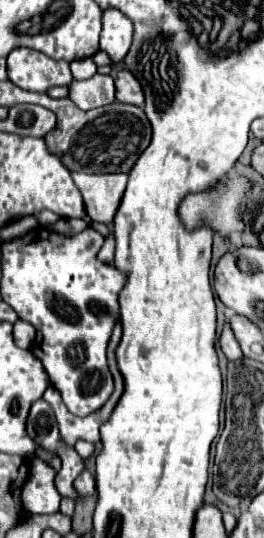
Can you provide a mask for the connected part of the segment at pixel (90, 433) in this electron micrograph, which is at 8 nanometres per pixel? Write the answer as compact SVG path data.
M119 370L111 372L113 378L115 378L115 388L113 388L113 394L109 396L109 400L103 404L103 408L99 408L97 412L89 414L89 416L75 416L67 410L67 406L63 404L59 392L55 388L47 388L43 398L53 406L55 414L57 414L57 420L59 420L59 426L61 426L61 432L63 432L63 440L67 440L67 444L75 444L79 438L95 444L99 440L99 426L109 418L111 410L115 408L119 396L123 394L123 378L119 374Z

